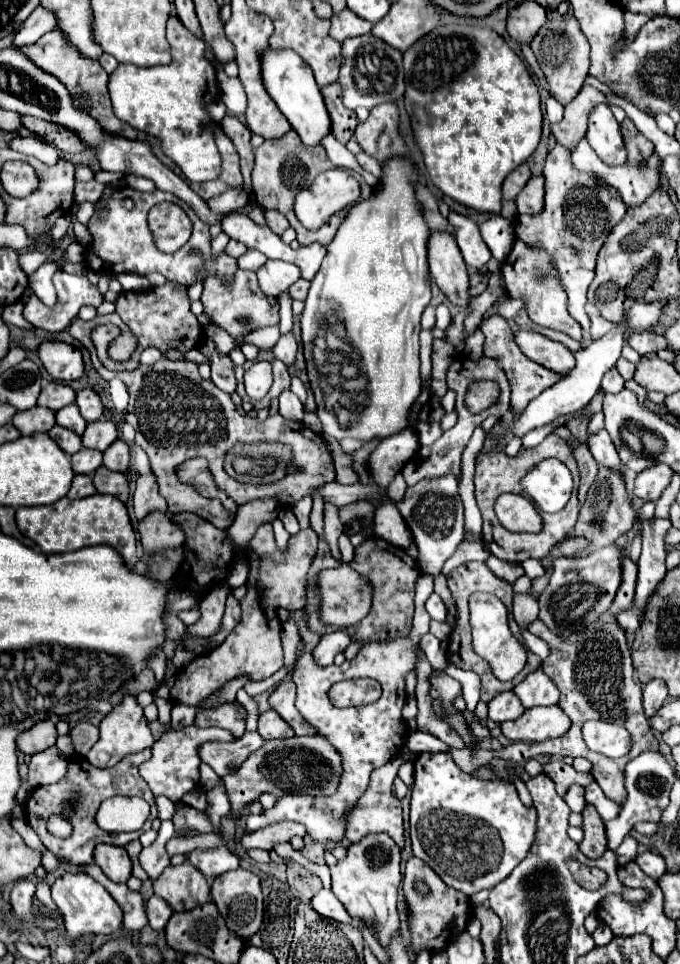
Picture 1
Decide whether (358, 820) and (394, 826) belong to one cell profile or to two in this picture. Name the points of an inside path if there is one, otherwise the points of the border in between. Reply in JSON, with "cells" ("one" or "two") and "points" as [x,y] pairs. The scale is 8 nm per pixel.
{"cells":"one","points":[[375,820]]}

